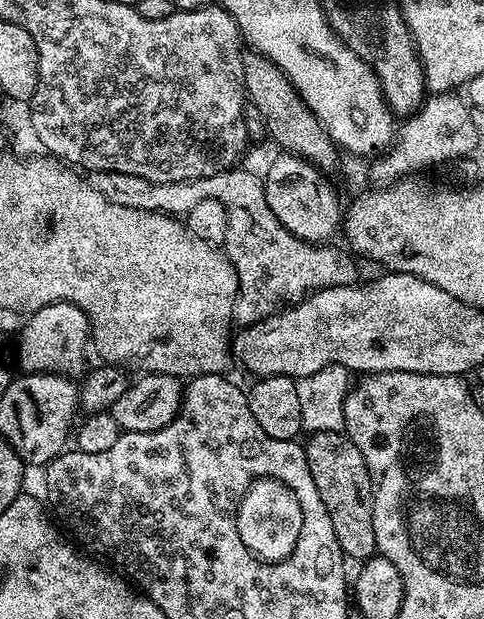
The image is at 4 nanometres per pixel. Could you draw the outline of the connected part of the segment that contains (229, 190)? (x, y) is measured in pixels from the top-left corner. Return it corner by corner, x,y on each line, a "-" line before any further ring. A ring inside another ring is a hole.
232,166
225,172
176,184
158,184
120,172
96,172
89,181
98,192
105,194
105,198
109,198
109,202
117,202
117,206
164,212
176,218
206,199
219,202
228,216
225,251
239,279
239,295
235,298
233,317
236,325
250,326
262,320
267,310
263,308
269,307
274,300
290,301
304,294
320,292
322,288
356,283
355,264
346,251
343,253
327,248
331,246
311,244
293,235
275,217
273,210
269,210
263,180
239,167

